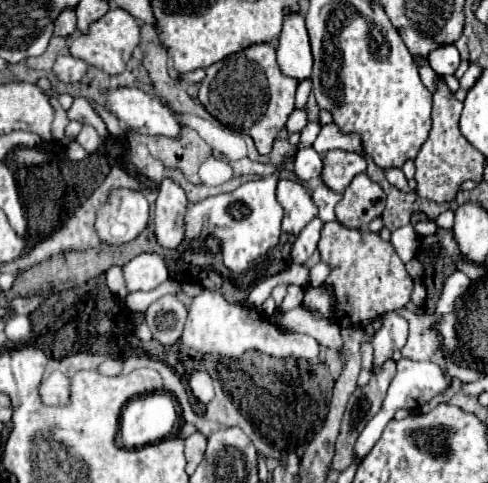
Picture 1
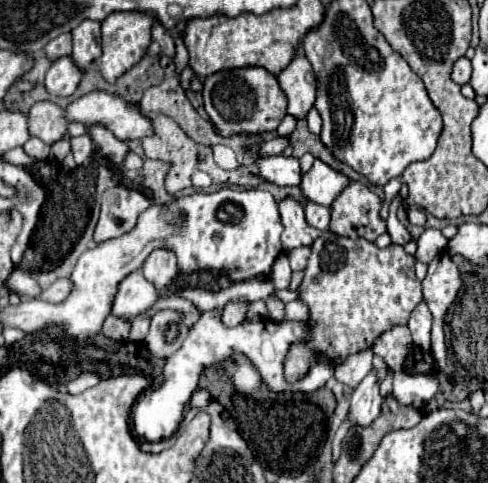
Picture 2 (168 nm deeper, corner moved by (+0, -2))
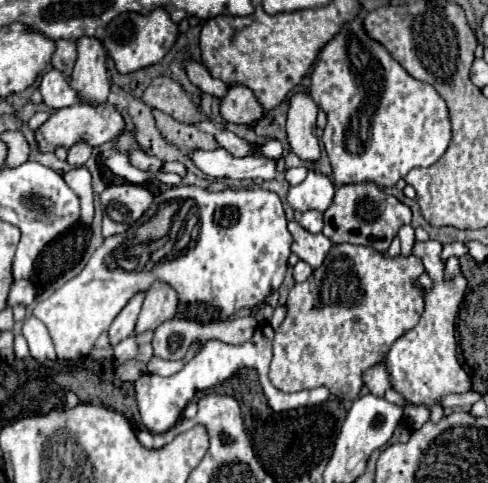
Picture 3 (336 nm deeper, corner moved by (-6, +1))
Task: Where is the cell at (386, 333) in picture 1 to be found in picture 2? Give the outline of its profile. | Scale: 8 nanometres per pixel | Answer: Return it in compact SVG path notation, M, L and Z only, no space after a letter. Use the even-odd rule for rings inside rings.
M376 367L362 379L362 383L354 389L350 401L350 419L354 425L370 425L380 411L380 381Z

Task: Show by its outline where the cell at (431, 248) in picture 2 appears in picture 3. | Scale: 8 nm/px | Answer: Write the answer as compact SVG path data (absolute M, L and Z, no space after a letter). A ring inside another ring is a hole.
M436 240L428 242L414 242L412 254L418 256L424 264L424 272L432 280L430 290L422 290L424 298L424 312L420 322L406 332L396 344L390 348L384 366L390 378L390 386L400 392L410 404L426 406L430 410L430 422L438 422L444 416L444 408L440 406L440 398L448 394L464 394L472 390L472 380L458 364L456 354L456 330L454 322L460 310L460 302L466 294L466 278L454 276L450 280L444 278L444 262L440 258L442 244Z

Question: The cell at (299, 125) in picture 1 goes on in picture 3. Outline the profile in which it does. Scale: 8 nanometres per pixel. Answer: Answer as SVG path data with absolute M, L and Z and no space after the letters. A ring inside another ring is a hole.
M222 130L222 132L216 132L214 134L216 142L226 150L230 152L232 156L248 156L252 152L252 146L244 140L244 138L238 138L236 134L228 132L228 130Z

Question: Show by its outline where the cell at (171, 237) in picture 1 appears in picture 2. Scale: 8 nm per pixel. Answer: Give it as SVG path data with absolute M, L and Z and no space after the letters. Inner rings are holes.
M154 249L148 255L142 271L144 271L146 279L150 279L158 287L158 291L162 295L178 273L176 253L172 249Z

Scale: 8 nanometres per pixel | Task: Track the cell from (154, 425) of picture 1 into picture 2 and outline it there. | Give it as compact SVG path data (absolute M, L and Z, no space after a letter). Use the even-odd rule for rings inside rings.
M222 307L204 311L200 319L190 327L190 333L184 341L184 345L166 361L164 365L164 383L158 389L148 389L144 391L136 403L132 405L132 431L136 439L140 441L162 441L168 439L176 433L180 421L182 421L182 411L186 403L190 401L190 395L198 387L198 377L200 369L222 363L234 353L244 353L260 371L262 379L272 391L316 391L330 379L330 361L324 359L322 355L314 357L314 363L310 365L308 373L298 379L296 383L288 383L284 375L284 361L292 345L308 343L310 341L310 327L300 321L284 321L284 323L274 323L274 321L242 321L236 327L226 327L222 323ZM166 369L178 379L178 381L166 381Z

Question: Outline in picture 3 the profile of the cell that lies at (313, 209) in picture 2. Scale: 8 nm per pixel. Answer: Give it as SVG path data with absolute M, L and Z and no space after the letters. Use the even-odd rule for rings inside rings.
M304 212L300 218L298 218L300 226L312 234L318 234L320 228L322 228L322 212Z

